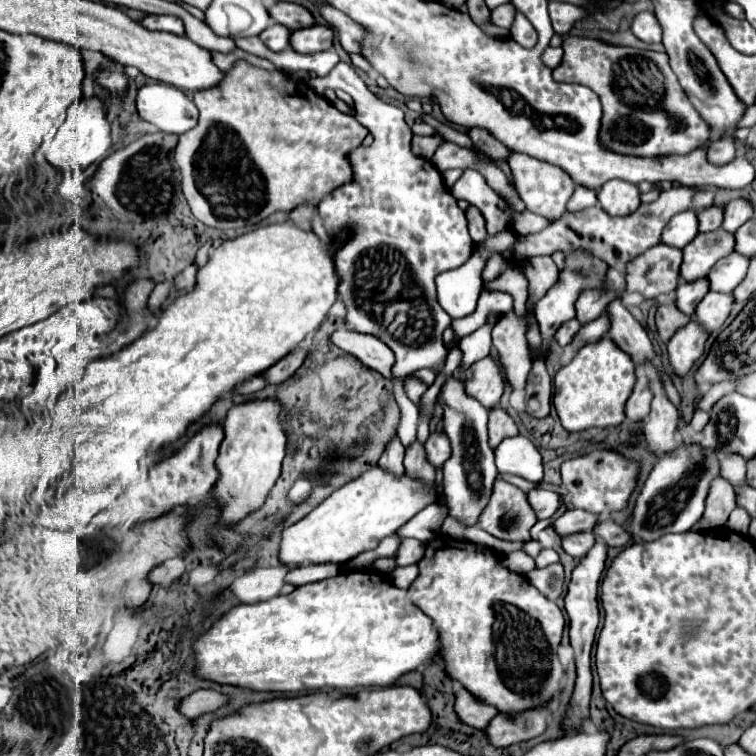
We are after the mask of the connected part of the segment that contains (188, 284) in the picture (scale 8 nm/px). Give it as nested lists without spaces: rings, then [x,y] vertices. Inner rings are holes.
[[[186,268],[174,278],[174,290],[190,292],[196,284],[196,271]]]

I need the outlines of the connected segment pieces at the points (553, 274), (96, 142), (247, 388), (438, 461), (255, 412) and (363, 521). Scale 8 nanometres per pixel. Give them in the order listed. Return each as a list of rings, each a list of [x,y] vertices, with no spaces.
[[[533,257],[531,261],[517,261],[517,265],[525,271],[529,279],[531,301],[541,299],[553,287],[559,275],[559,269],[551,257]]]
[[[81,97],[79,101],[75,101],[75,105],[67,109],[67,117],[63,125],[57,129],[57,135],[53,137],[51,147],[47,149],[49,163],[55,165],[63,173],[63,183],[59,183],[59,193],[63,197],[73,199],[73,201],[79,197],[83,189],[83,181],[89,177],[91,167],[107,155],[109,145],[111,145],[109,123],[107,123],[107,109],[105,109],[103,99]]]
[[[251,377],[251,379],[243,381],[243,383],[235,389],[235,393],[241,393],[241,395],[251,395],[251,393],[255,393],[255,391],[263,389],[265,385],[267,385],[267,383],[265,383],[265,379],[261,379],[261,377]]]
[[[433,433],[425,443],[425,455],[435,469],[443,469],[443,463],[451,457],[449,439],[443,433]]]
[[[277,397],[265,399],[249,399],[243,403],[235,403],[223,421],[225,439],[219,449],[217,469],[221,473],[219,485],[215,485],[215,495],[223,501],[223,519],[227,523],[239,521],[249,513],[257,511],[273,483],[281,473],[281,461],[285,457],[287,437],[281,425],[283,403]]]
[[[379,467],[369,469],[361,477],[343,485],[331,493],[323,503],[319,503],[311,513],[307,513],[297,523],[283,529],[279,561],[287,567],[317,565],[317,563],[347,563],[363,551],[375,549],[379,541],[393,535],[401,525],[405,525],[423,507],[437,501],[435,485],[429,489],[407,475],[395,477]]]

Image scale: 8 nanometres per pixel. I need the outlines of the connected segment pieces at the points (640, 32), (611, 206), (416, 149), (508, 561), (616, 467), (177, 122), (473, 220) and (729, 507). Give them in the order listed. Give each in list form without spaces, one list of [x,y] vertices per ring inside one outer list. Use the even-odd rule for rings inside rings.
[[[639,13],[631,25],[631,31],[643,43],[661,43],[661,29],[653,13]]]
[[[607,181],[597,191],[599,205],[605,213],[611,215],[631,215],[639,205],[639,189],[627,181]]]
[[[431,135],[431,137],[413,137],[411,141],[411,151],[417,157],[425,157],[431,159],[435,149],[439,147],[439,141],[443,141],[439,135]]]
[[[515,551],[515,553],[507,553],[507,555],[501,555],[501,561],[507,569],[513,569],[513,573],[521,573],[521,575],[527,575],[529,571],[535,569],[535,563],[533,563],[533,557],[525,555],[523,551]]]
[[[607,449],[591,451],[589,455],[569,459],[561,465],[563,489],[571,493],[571,503],[577,509],[585,509],[597,515],[607,515],[611,511],[621,511],[627,507],[627,499],[635,489],[637,471],[639,471],[639,465],[635,461],[627,461],[621,455]]]
[[[147,83],[137,93],[139,115],[163,133],[181,135],[197,125],[199,111],[187,95],[165,83]]]
[[[471,205],[471,207],[465,211],[465,215],[467,215],[469,235],[471,235],[471,239],[473,239],[475,243],[485,241],[485,239],[487,239],[487,229],[485,229],[485,221],[483,221],[479,209],[475,209],[475,207]]]
[[[717,477],[711,483],[707,501],[705,501],[705,513],[701,521],[701,531],[723,527],[729,519],[729,513],[737,507],[735,503],[735,489],[729,481]]]

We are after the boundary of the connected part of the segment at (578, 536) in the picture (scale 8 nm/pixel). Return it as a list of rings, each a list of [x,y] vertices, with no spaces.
[[[583,531],[583,533],[575,533],[575,535],[567,535],[563,537],[563,549],[571,555],[571,557],[585,557],[587,549],[591,549],[591,545],[595,543],[595,537],[591,531]]]

